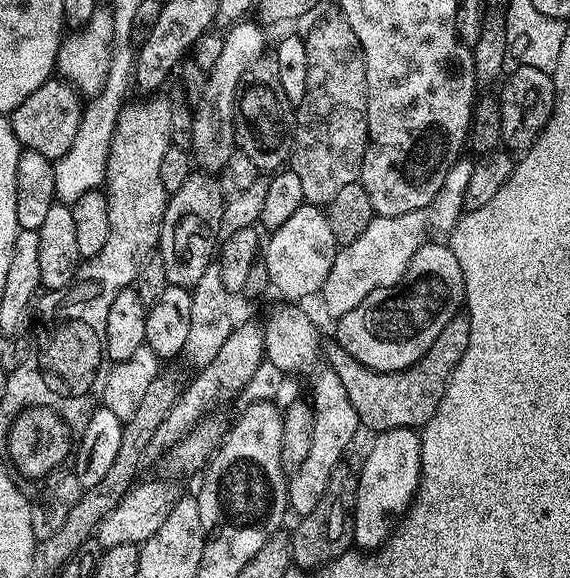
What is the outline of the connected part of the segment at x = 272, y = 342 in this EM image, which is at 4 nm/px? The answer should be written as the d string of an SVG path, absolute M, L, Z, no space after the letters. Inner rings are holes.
M284 304L284 307L264 326L264 357L274 368L278 368L285 376L305 374L312 378L312 398L310 405L313 412L313 436L310 452L296 474L286 482L286 502L296 516L303 516L314 511L318 500L330 481L330 472L342 462L344 450L353 445L356 430L361 429L358 416L354 412L354 404L350 404L350 396L346 396L346 388L342 388L342 380L338 380L338 372L322 361L322 337L316 322L303 310L300 304Z

